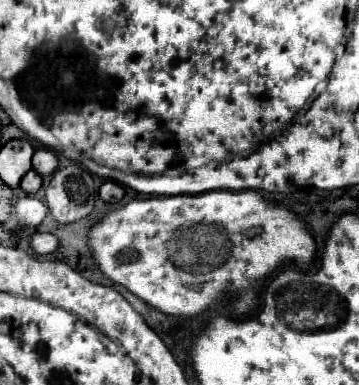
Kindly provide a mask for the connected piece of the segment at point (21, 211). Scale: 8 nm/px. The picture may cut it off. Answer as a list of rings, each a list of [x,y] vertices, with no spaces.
[[[24,196],[16,202],[16,216],[26,226],[38,226],[46,216],[46,206],[34,196]]]

